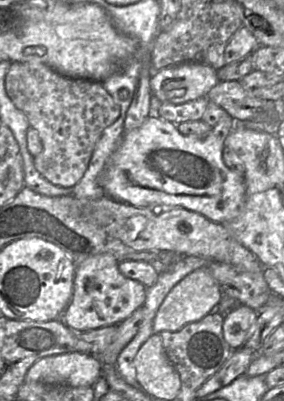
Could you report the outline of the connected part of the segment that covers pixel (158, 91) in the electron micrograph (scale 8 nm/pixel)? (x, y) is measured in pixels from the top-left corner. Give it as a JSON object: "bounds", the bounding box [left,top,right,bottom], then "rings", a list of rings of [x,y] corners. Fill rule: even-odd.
{"bounds":[151,62,220,104],"rings":[[[183,62],[153,71],[151,93],[161,103],[183,104],[206,96],[220,82],[217,71],[198,62]]]}

